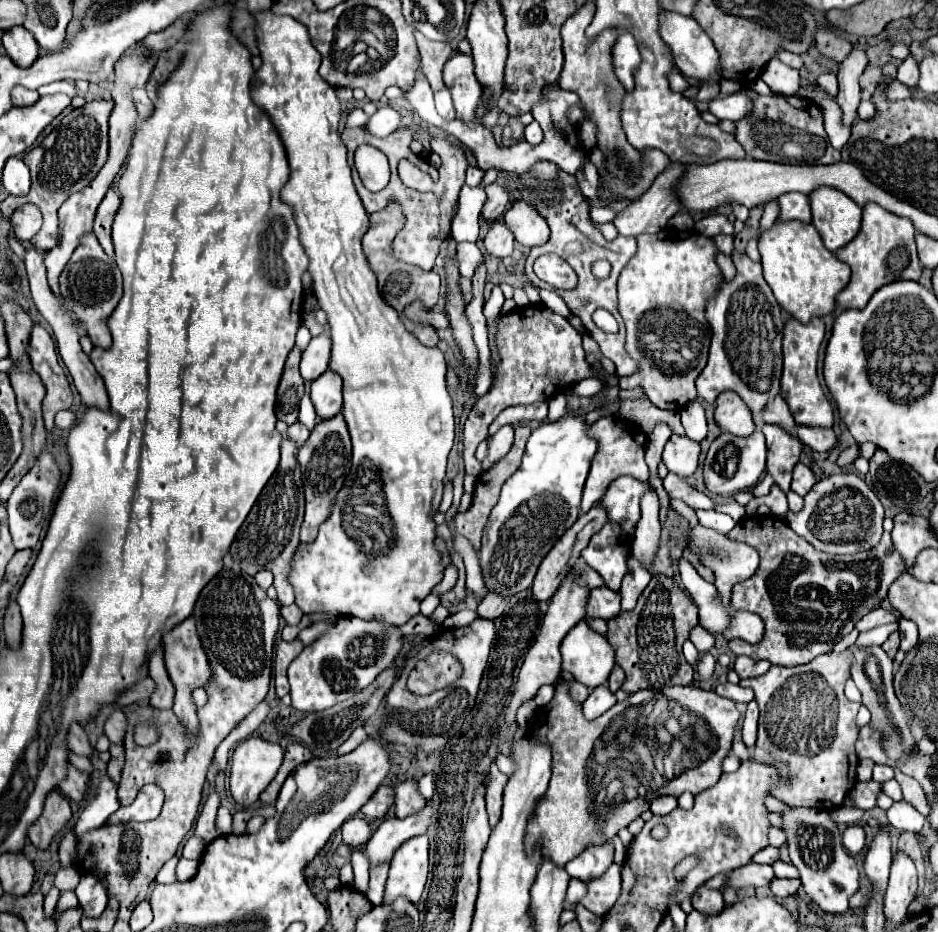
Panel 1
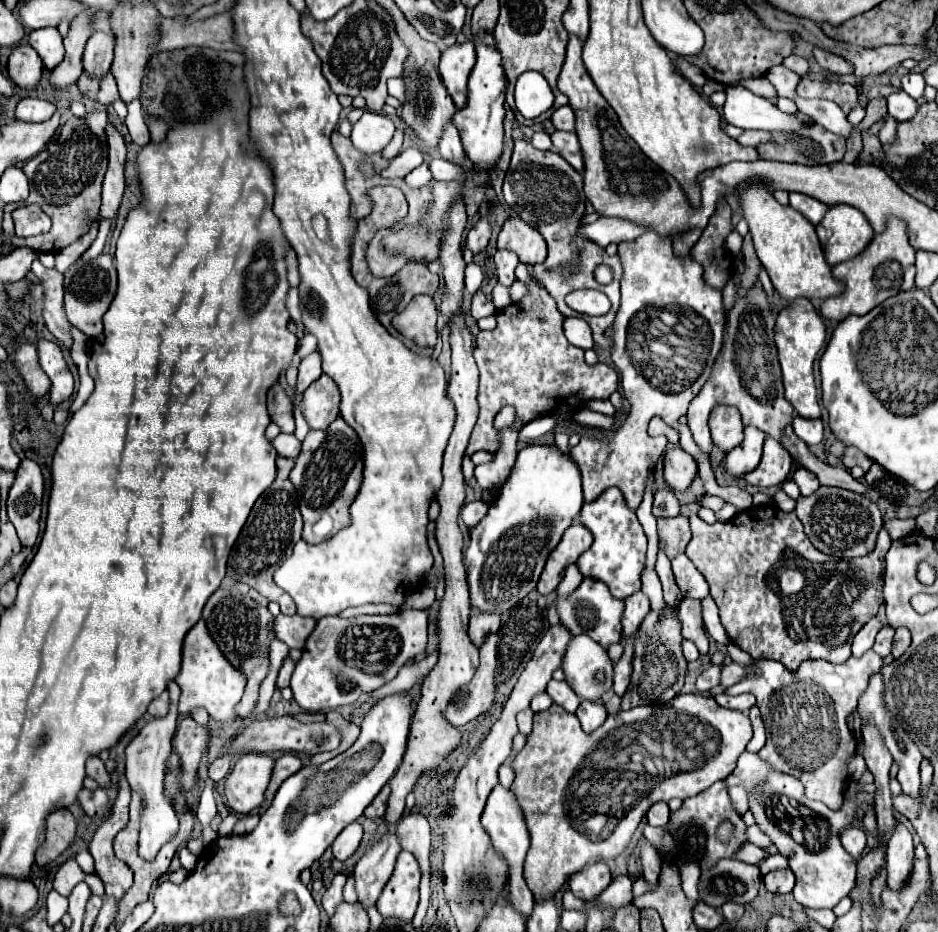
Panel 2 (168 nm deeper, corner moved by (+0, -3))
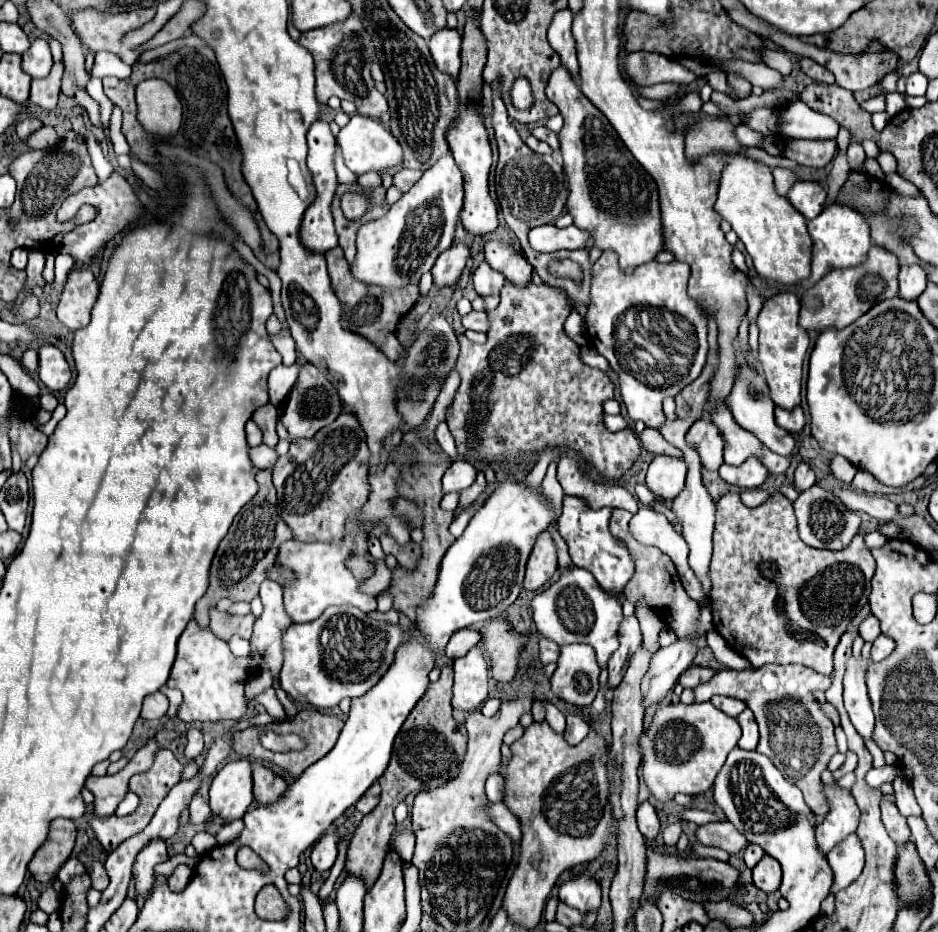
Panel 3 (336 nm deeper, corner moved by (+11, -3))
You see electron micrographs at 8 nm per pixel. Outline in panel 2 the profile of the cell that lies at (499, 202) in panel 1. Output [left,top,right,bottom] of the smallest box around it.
[464,209,492,255]

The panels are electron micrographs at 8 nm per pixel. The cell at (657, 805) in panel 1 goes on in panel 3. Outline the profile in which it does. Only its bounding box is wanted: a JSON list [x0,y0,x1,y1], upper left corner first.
[637,801,659,841]

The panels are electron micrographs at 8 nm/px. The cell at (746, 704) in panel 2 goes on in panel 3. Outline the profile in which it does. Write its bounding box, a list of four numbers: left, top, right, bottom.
[711,695,745,717]

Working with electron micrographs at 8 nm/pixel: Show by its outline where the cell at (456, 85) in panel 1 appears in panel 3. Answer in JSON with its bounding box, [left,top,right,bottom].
[429,29,461,79]

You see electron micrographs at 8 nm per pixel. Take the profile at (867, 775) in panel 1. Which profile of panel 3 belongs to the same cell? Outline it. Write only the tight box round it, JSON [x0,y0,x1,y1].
[843,659,875,741]

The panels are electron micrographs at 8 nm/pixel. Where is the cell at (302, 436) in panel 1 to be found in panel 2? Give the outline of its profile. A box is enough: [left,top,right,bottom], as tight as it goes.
[272,433,302,459]

